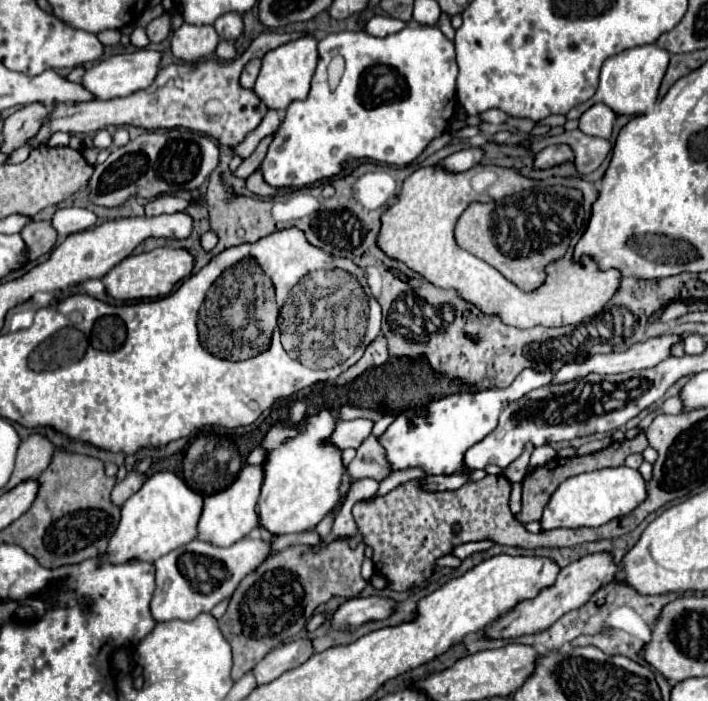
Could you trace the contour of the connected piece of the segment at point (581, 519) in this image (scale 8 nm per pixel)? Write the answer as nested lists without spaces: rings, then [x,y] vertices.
[[[629,466],[619,468],[603,468],[587,474],[579,474],[567,478],[551,496],[549,504],[545,506],[541,526],[543,530],[553,528],[581,528],[581,526],[601,526],[613,518],[627,516],[633,512],[641,502],[647,498],[645,480],[639,470]]]

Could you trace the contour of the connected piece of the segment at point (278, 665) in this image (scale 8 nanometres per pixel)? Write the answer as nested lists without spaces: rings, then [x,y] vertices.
[[[293,640],[285,646],[271,650],[251,672],[257,680],[257,684],[267,684],[267,682],[275,680],[277,676],[281,676],[283,672],[307,662],[311,658],[311,654],[313,654],[313,648],[311,648],[309,640]]]

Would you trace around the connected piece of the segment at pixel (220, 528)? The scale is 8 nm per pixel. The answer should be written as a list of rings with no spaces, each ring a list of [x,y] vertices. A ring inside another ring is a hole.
[[[245,464],[241,468],[237,480],[229,488],[205,496],[203,512],[201,512],[201,518],[199,518],[199,524],[197,524],[197,538],[207,542],[207,544],[213,544],[213,546],[231,546],[237,540],[251,534],[257,526],[255,506],[257,506],[257,500],[259,500],[263,478],[265,478],[263,464],[259,464],[259,466]]]

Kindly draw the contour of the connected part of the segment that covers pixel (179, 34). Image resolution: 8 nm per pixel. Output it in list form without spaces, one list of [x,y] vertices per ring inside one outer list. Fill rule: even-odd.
[[[183,24],[173,32],[171,52],[175,58],[185,62],[197,62],[215,52],[219,44],[219,36],[213,26],[193,26]]]

